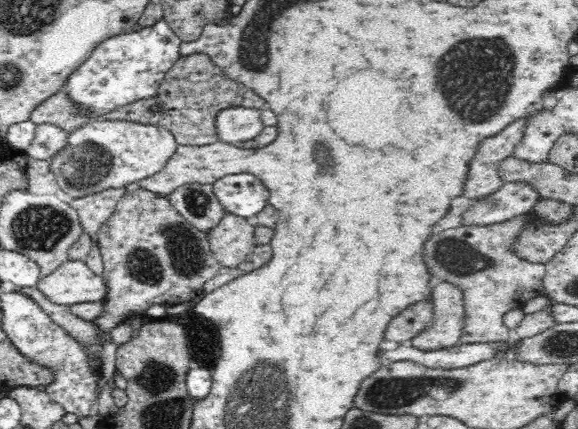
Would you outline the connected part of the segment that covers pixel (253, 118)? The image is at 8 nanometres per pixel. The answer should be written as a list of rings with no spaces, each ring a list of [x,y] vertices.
[[[242,105],[221,108],[215,124],[218,141],[235,146],[254,140],[265,128],[260,110]]]

